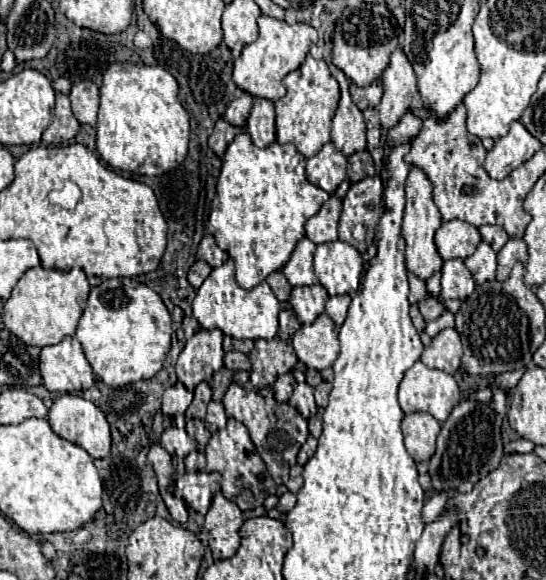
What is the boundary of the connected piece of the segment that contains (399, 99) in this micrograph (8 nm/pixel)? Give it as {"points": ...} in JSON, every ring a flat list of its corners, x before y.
{"points":[[396,49,390,57,390,65,382,73,384,95,378,105,380,123,384,129,398,125,402,115,412,107,416,99,416,75,402,49]]}

